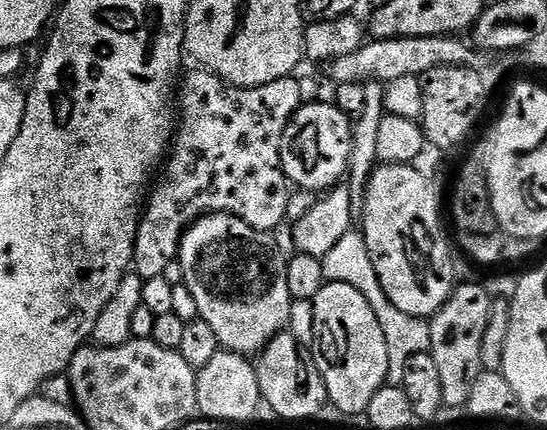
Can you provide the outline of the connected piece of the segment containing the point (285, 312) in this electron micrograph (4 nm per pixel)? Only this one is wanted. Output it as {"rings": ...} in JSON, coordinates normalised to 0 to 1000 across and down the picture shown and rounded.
{"rings":[[[377,495],[351,516],[331,547],[327,600],[335,660],[355,688],[362,707],[362,740],[377,747],[393,774],[393,788],[406,814],[442,826],[468,826],[505,774],[516,772],[528,747],[532,693],[521,647],[523,619],[506,600],[503,581],[492,572],[494,553],[483,542],[468,542],[452,519],[444,519],[420,495]]]}

